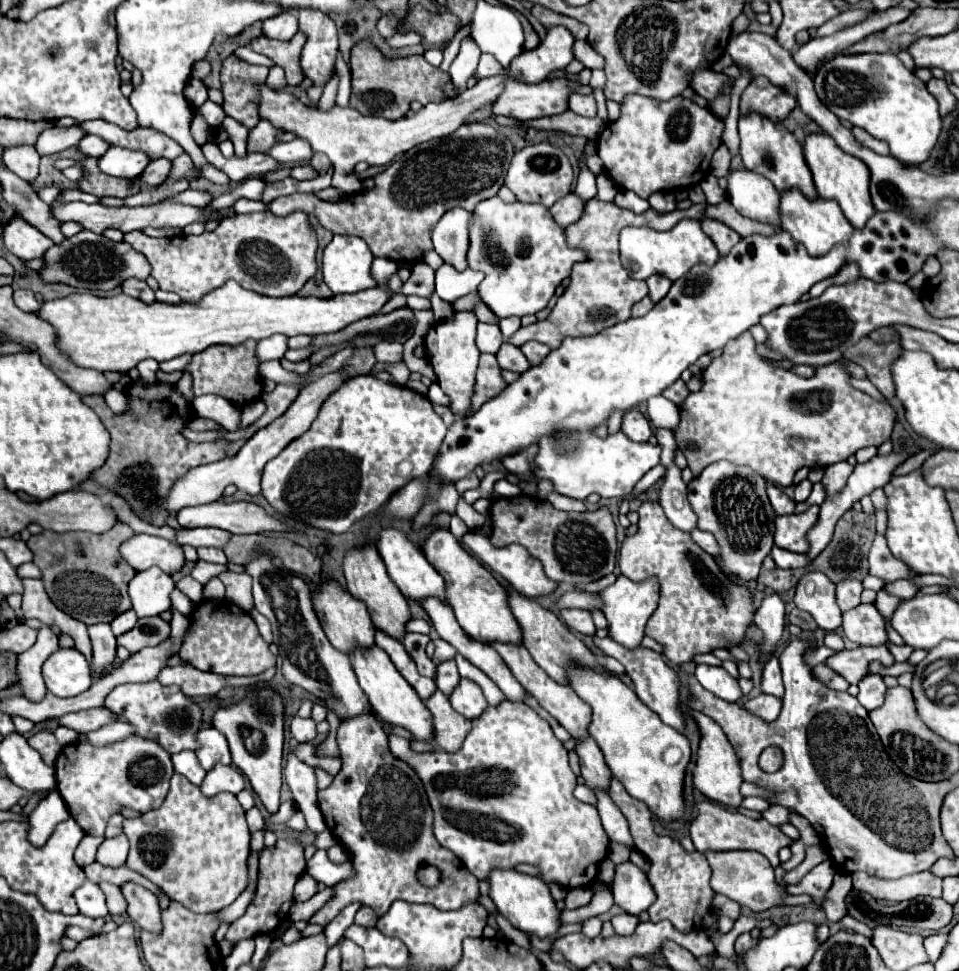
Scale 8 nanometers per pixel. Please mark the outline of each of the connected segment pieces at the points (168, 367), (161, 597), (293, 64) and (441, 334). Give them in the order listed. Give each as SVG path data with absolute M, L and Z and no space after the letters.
M177 356L167 362L161 362L159 368L164 372L184 371L189 362L191 362L191 356Z
M149 568L137 572L135 578L129 582L129 596L133 610L139 618L143 616L157 616L171 608L169 594L175 588L175 582L169 574L161 572L159 568Z
M297 32L291 40L285 40L285 42L271 40L267 36L259 36L259 38L253 38L249 42L249 48L259 52L259 54L269 56L277 66L281 66L285 70L287 84L297 86L305 78L301 68L299 68L299 54L301 54L303 44L305 44L305 34Z
M457 312L453 320L435 324L425 336L427 360L431 362L437 374L437 384L449 396L449 410L455 416L467 414L475 392L475 372L479 362L479 350L475 346L475 326L477 326L477 316L473 312Z

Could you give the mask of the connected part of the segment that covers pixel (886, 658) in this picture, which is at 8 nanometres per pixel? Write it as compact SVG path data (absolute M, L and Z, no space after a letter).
M859 646L853 650L841 650L829 656L825 664L829 664L829 668L835 668L835 672L841 674L849 684L857 684L867 674L867 664L871 660L879 660L887 666L895 662L887 646L875 646L875 648Z

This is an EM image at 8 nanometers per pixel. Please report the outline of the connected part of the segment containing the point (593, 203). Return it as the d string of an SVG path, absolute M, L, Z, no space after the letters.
M597 198L585 202L585 212L581 214L581 220L577 220L577 224L569 224L565 234L567 244L585 250L587 260L577 262L573 266L571 282L565 288L565 292L557 298L557 306L551 310L551 314L543 322L535 322L523 330L517 330L515 336L509 338L511 344L521 346L527 340L537 340L547 344L549 348L559 348L565 336L591 336L607 326L631 318L631 306L647 296L647 284L633 280L621 266L617 238L621 228L625 226L647 226L653 230L667 230L669 222L665 220L665 214L653 208L649 208L643 214L633 214L629 210L617 208L615 204L601 202Z

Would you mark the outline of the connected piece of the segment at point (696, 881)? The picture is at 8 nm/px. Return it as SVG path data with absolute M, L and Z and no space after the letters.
M613 778L611 780L611 788L609 788L609 796L611 800L619 806L619 810L625 814L625 818L629 820L629 828L635 840L635 848L647 856L647 860L651 862L651 870L647 874L657 900L655 904L649 906L649 916L651 922L661 922L661 920L669 920L673 922L675 928L679 928L681 932L697 932L703 930L705 924L705 916L713 910L711 902L715 892L709 886L709 878L711 878L711 868L709 862L705 860L703 854L699 852L685 852L681 848L681 844L669 836L657 836L653 830L653 820L651 820L651 812L649 808L641 802L635 800L627 794L627 790L623 788L623 784Z

